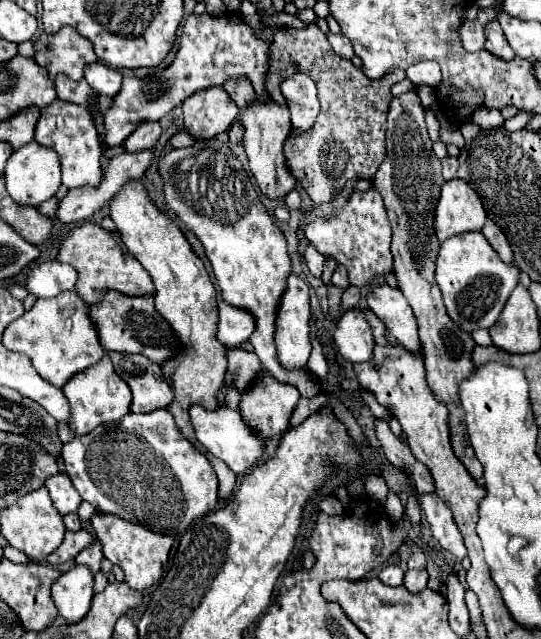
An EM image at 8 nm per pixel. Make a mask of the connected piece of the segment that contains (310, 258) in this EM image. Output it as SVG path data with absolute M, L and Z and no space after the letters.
M307 246L303 258L305 258L305 264L307 264L307 268L311 270L311 274L313 274L315 278L319 278L321 272L323 272L323 262L325 262L325 258L319 256L319 252L315 250L315 246Z

